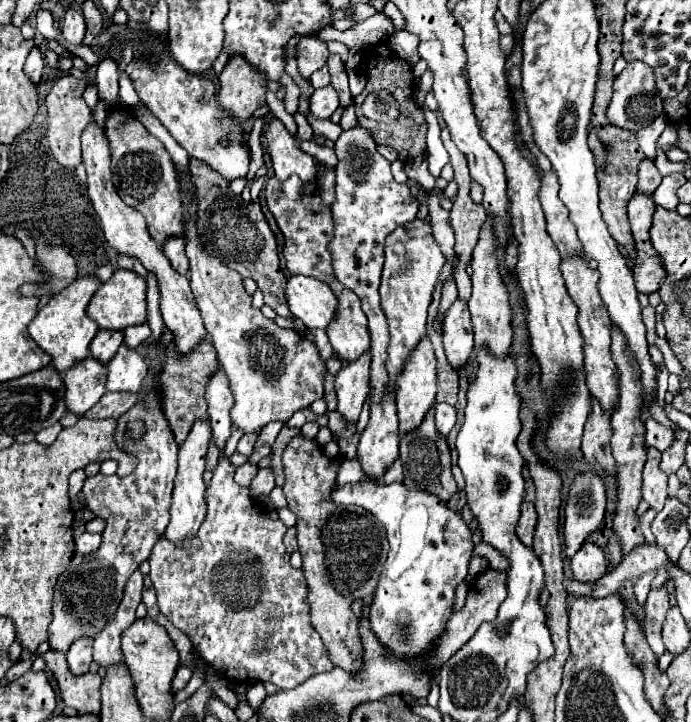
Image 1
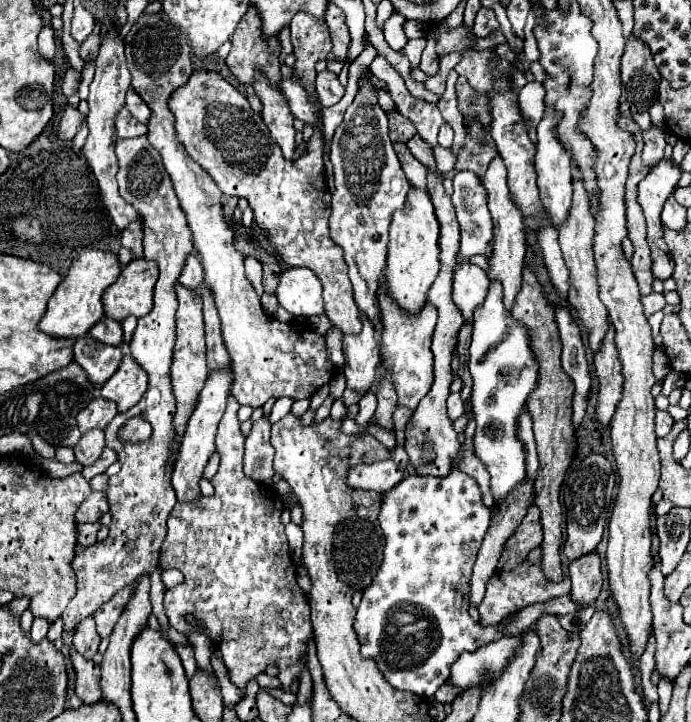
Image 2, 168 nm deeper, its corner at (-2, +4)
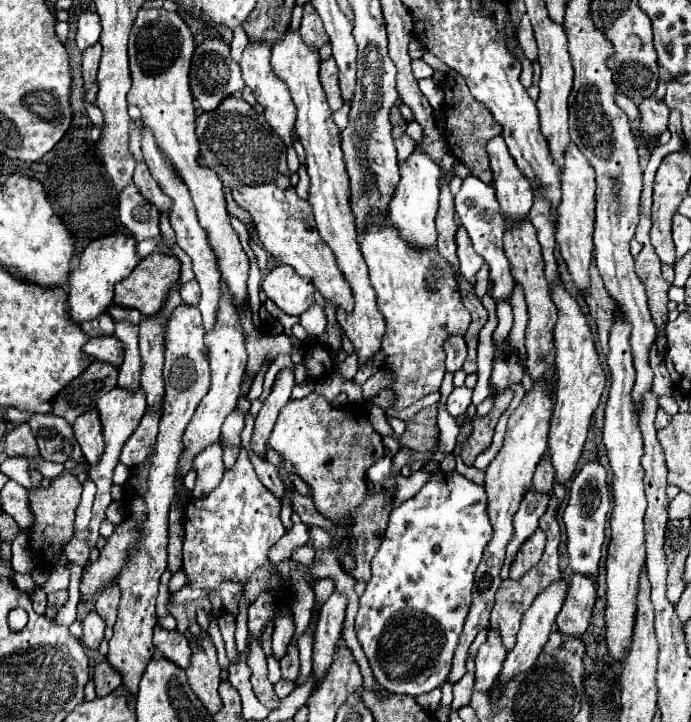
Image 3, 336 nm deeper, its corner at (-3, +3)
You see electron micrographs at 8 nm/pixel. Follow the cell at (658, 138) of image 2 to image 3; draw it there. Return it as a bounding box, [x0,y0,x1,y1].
[639,95,669,137]

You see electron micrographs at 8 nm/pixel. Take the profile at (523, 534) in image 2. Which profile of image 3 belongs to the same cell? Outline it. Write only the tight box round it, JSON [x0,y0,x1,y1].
[509,529,545,581]

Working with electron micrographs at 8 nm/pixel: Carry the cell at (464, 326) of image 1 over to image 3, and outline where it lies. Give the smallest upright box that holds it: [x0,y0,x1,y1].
[455,225,485,285]

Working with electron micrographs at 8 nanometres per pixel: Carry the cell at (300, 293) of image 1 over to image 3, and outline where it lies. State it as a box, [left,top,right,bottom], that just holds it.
[261,265,315,315]

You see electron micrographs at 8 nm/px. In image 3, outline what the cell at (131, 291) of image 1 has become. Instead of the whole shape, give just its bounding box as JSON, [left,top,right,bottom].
[113,251,181,315]

